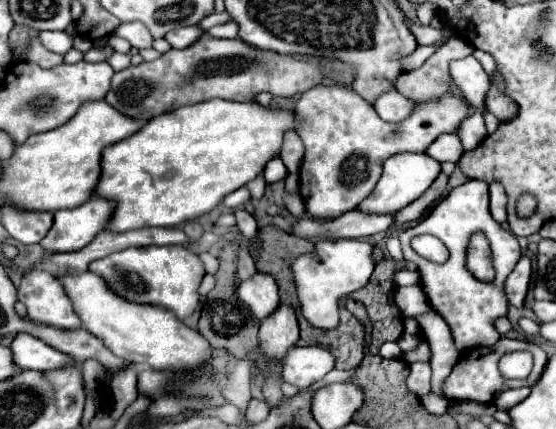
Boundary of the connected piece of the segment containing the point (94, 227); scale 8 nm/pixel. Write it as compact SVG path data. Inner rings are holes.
M91 198L85 204L55 212L47 236L41 240L45 252L77 252L87 246L109 222L113 204L103 198Z

